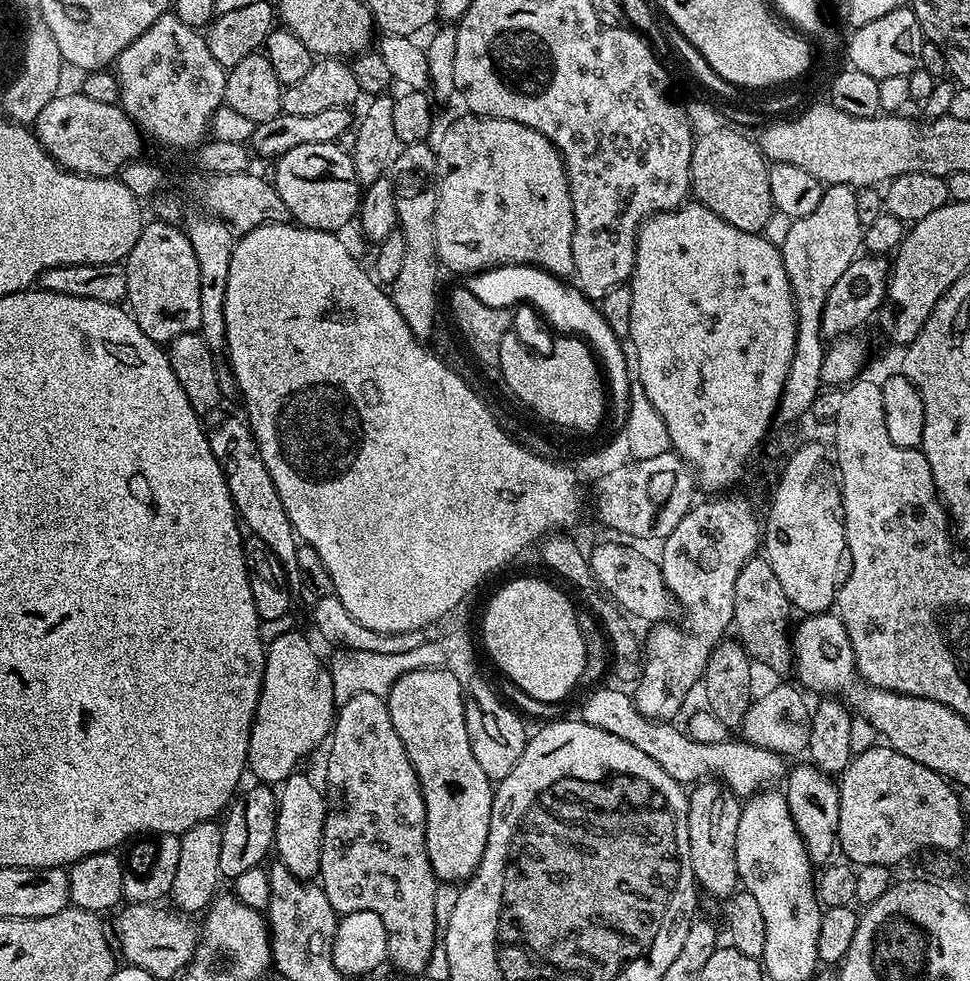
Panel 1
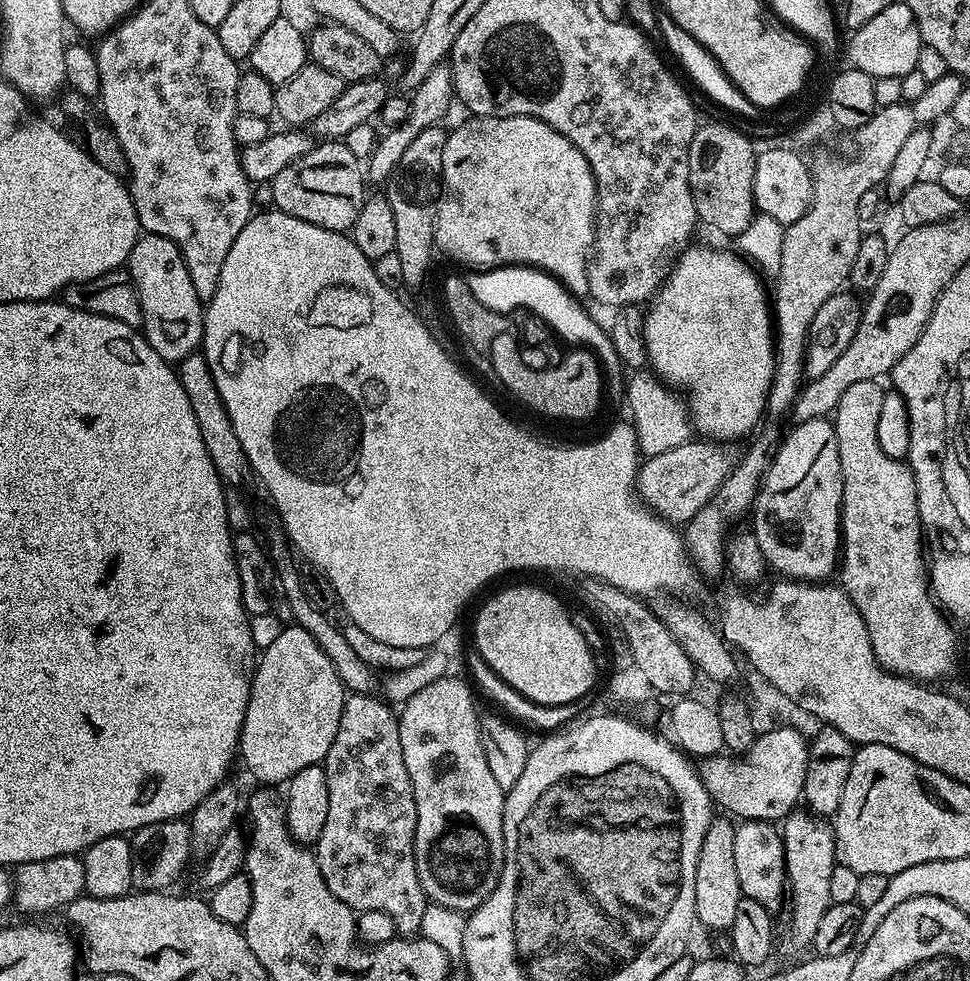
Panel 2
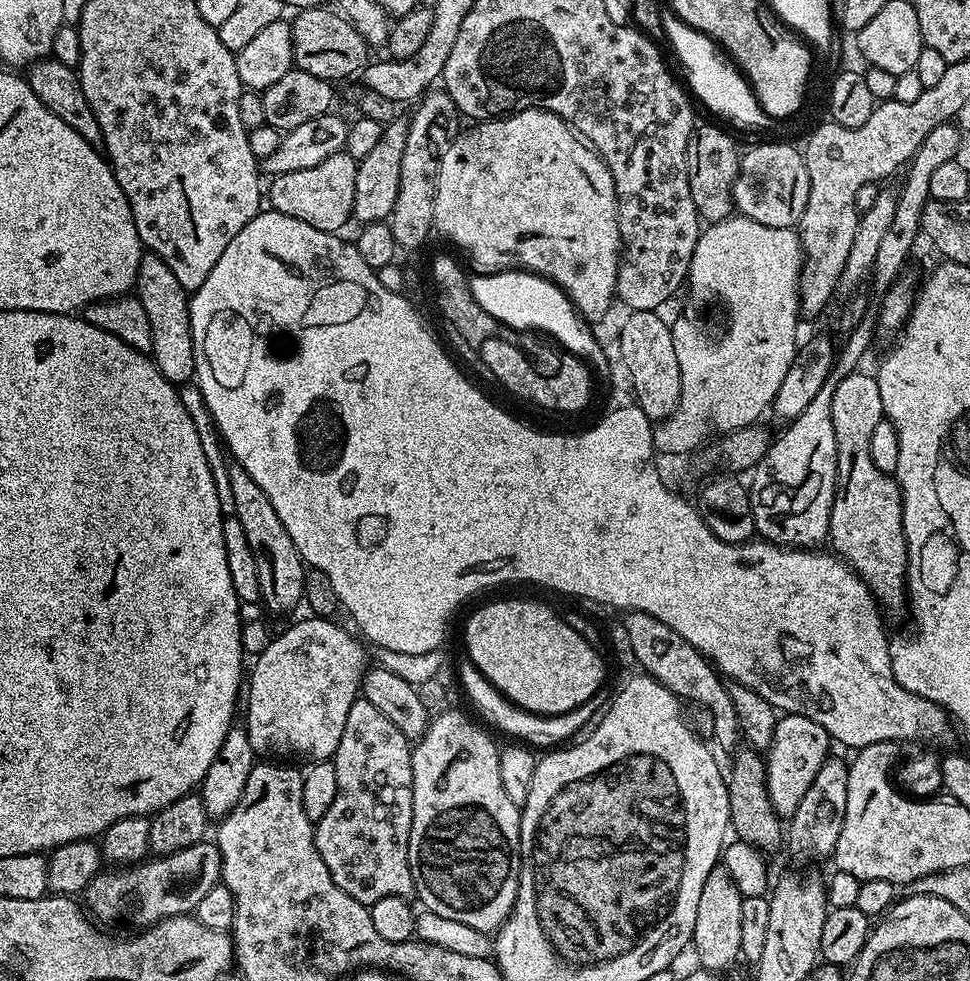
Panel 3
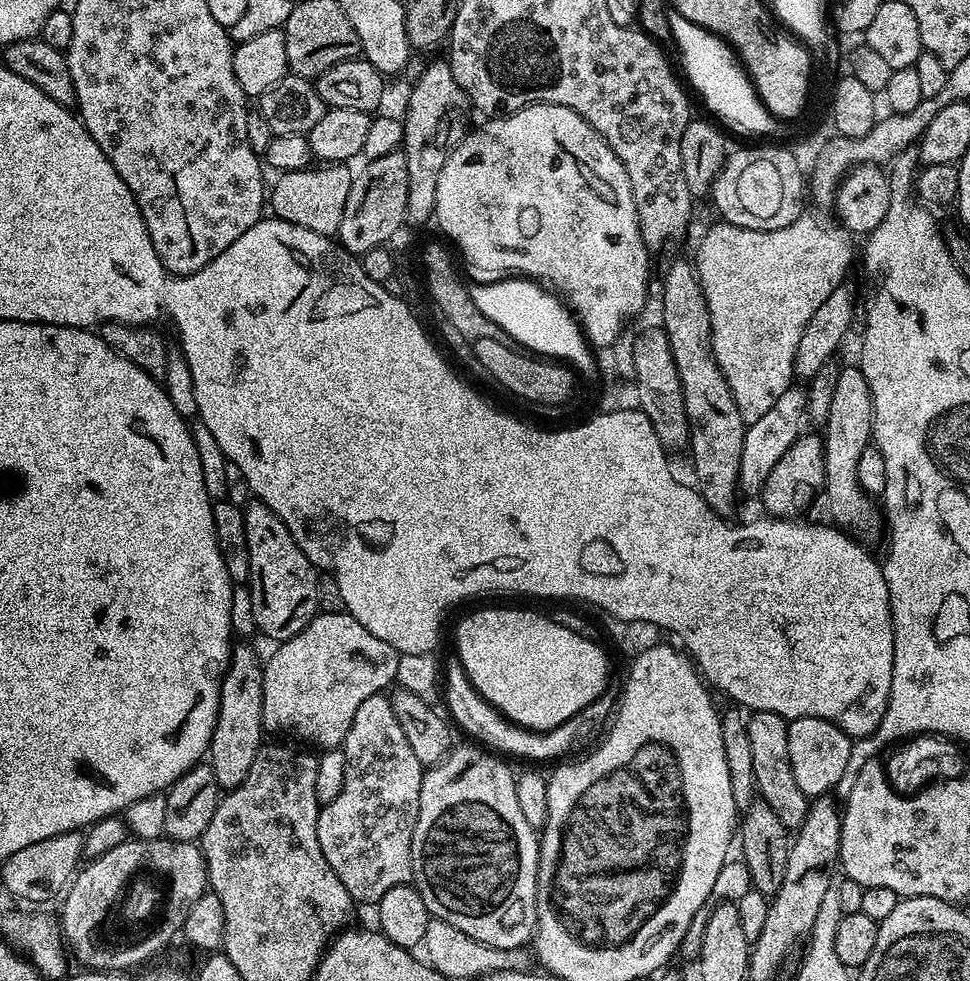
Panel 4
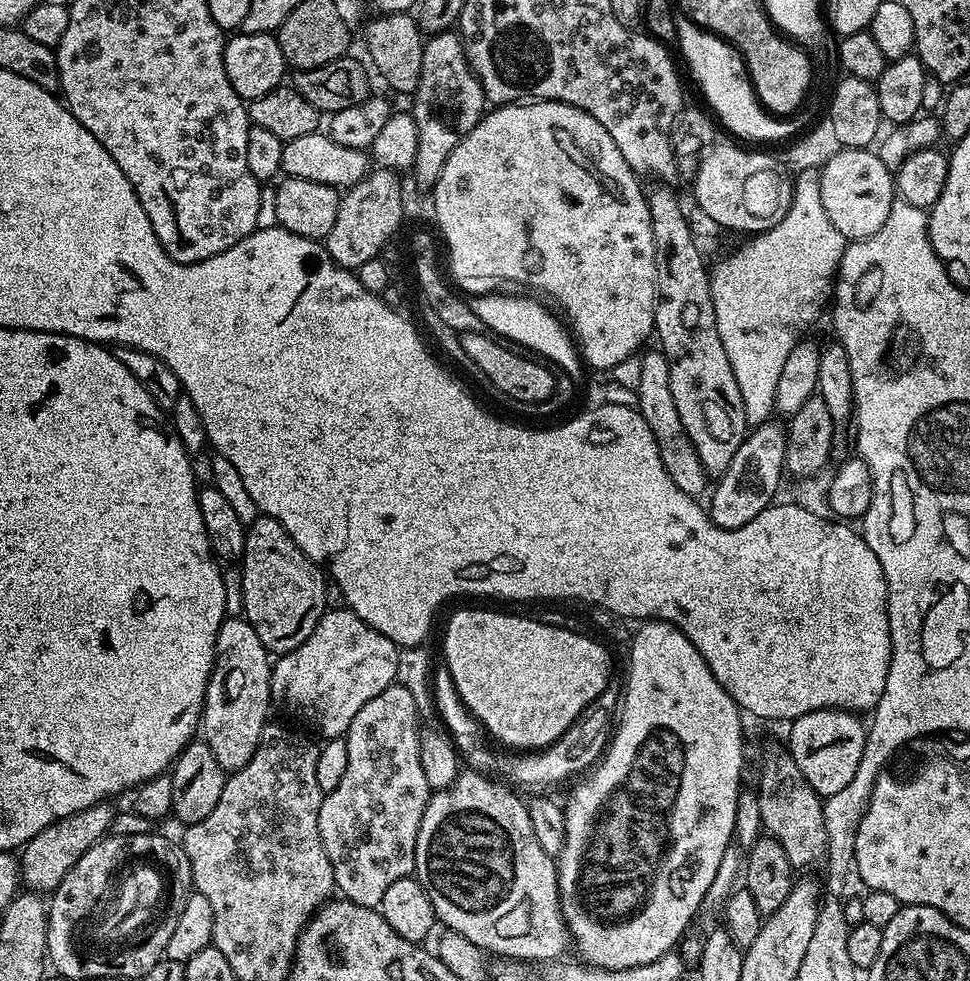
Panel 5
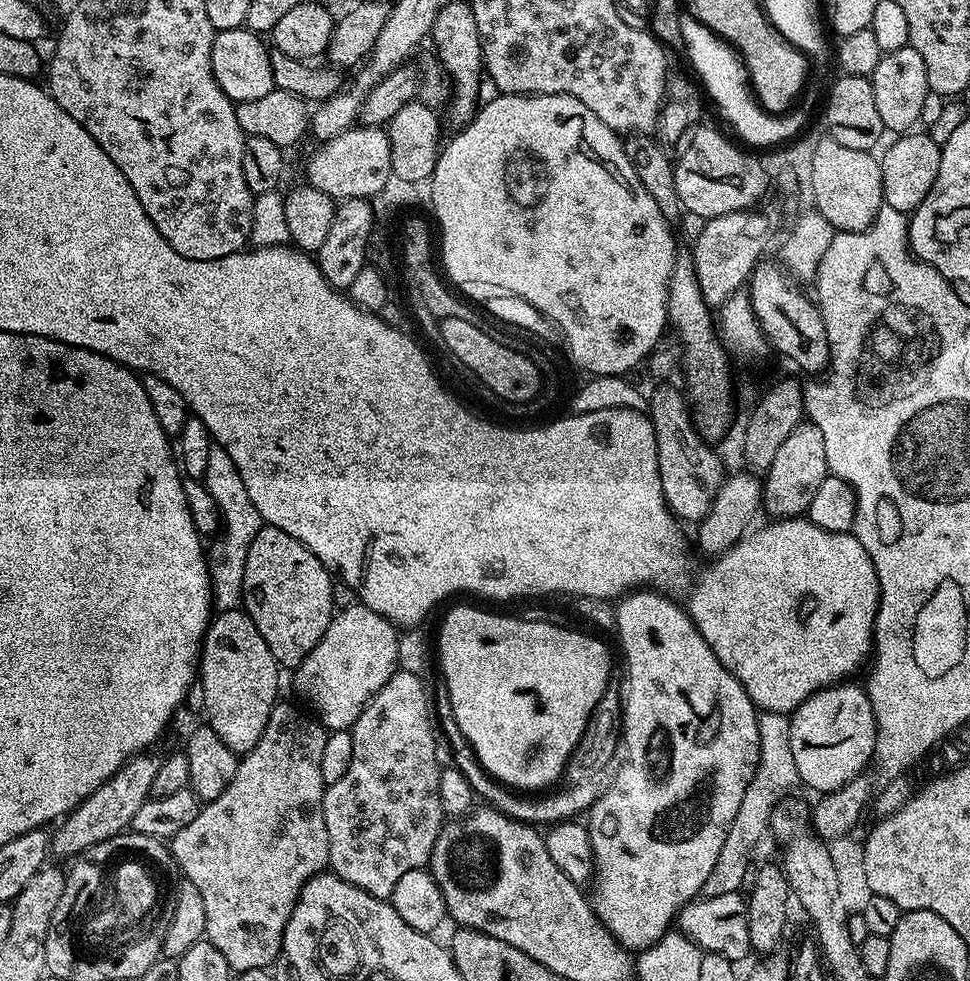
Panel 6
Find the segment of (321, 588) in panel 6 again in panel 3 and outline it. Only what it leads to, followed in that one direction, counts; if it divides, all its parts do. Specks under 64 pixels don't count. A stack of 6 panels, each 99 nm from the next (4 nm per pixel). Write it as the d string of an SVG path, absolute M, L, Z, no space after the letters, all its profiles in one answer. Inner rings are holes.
M235 462L229 463L228 492L232 495L234 519L242 522L242 531L246 534L246 542L250 542L250 550L254 550L254 563L258 566L258 586L263 607L270 613L288 612L296 603L304 600L304 582L306 565L294 546L294 538L286 534L286 526L282 526L282 518L274 510L270 498L259 488L258 482L242 470Z

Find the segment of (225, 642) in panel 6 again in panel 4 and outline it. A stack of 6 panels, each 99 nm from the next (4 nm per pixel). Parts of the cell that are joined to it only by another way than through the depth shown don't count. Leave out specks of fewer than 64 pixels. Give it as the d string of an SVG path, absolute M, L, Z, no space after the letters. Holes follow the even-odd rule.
M237 643L228 657L228 668L224 671L220 687L218 718L212 740L208 744L207 755L214 770L214 778L222 790L236 788L246 778L246 774L250 774L250 766L254 766L254 758L262 746L260 735L266 732L262 718L264 670L261 657L256 657L250 644Z

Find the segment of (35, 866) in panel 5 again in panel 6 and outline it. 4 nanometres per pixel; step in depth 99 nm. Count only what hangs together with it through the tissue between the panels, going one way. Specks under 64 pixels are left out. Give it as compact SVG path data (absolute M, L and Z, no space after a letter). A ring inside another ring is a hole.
M137 754L131 756L117 772L94 794L90 794L72 812L59 821L60 829L50 836L50 852L55 856L75 858L83 854L90 846L98 846L98 842L106 842L119 836L131 825L134 814L138 814L138 806L149 800L154 786L154 774L158 774L161 757L148 756L152 754Z

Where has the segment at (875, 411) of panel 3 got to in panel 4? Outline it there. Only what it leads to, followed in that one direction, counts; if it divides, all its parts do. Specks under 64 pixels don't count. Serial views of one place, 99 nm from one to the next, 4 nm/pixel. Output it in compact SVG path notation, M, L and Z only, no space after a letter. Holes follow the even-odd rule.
M841 367L838 386L834 386L834 402L830 406L828 420L822 426L824 441L824 486L823 495L828 495L831 519L841 529L851 530L864 536L881 535L882 512L877 501L862 490L858 482L858 458L872 440L872 395L866 378L859 367ZM836 520L837 521L836 521ZM853 528L853 529L852 529ZM856 531L856 532L855 532ZM864 535L864 536L863 536Z

